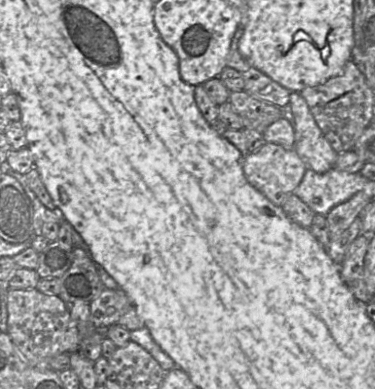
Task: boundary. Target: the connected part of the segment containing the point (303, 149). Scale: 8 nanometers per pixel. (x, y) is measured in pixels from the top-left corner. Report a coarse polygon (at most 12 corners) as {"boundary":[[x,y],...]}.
{"boundary":[[292,91],[294,150],[307,169],[335,168],[338,153],[304,97]]}

